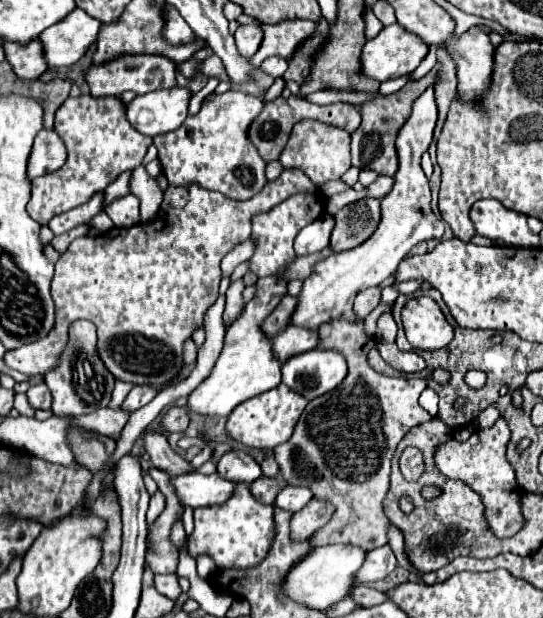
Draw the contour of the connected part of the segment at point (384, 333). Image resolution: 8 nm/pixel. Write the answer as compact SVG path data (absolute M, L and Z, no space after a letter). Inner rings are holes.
M385 313L378 319L375 336L378 342L394 342L396 340L396 322L391 313Z

